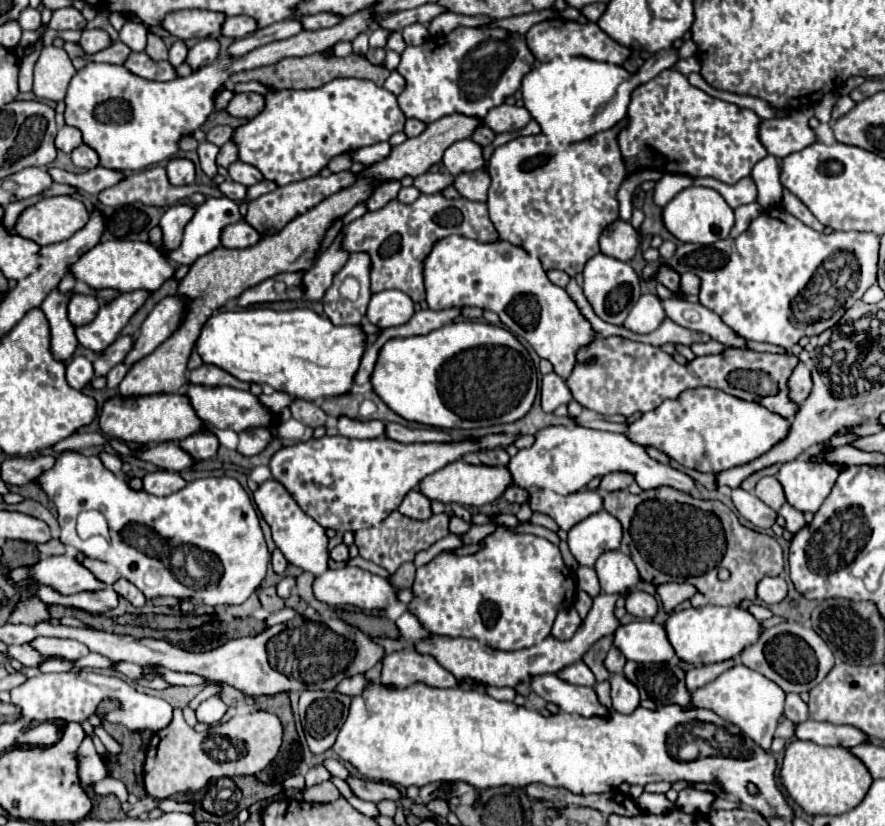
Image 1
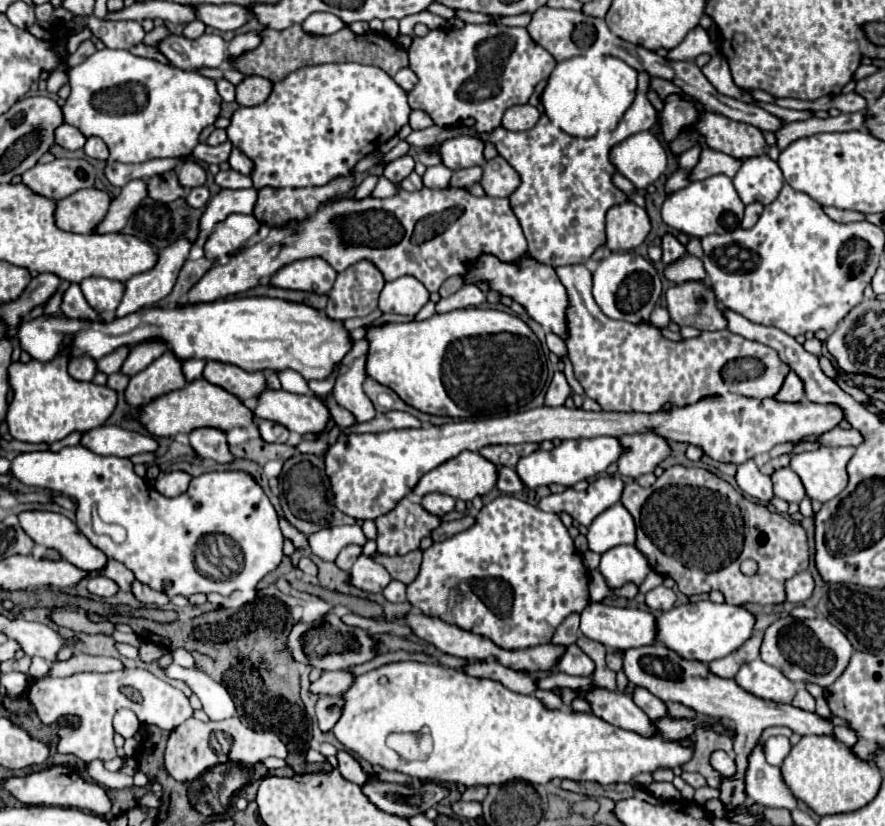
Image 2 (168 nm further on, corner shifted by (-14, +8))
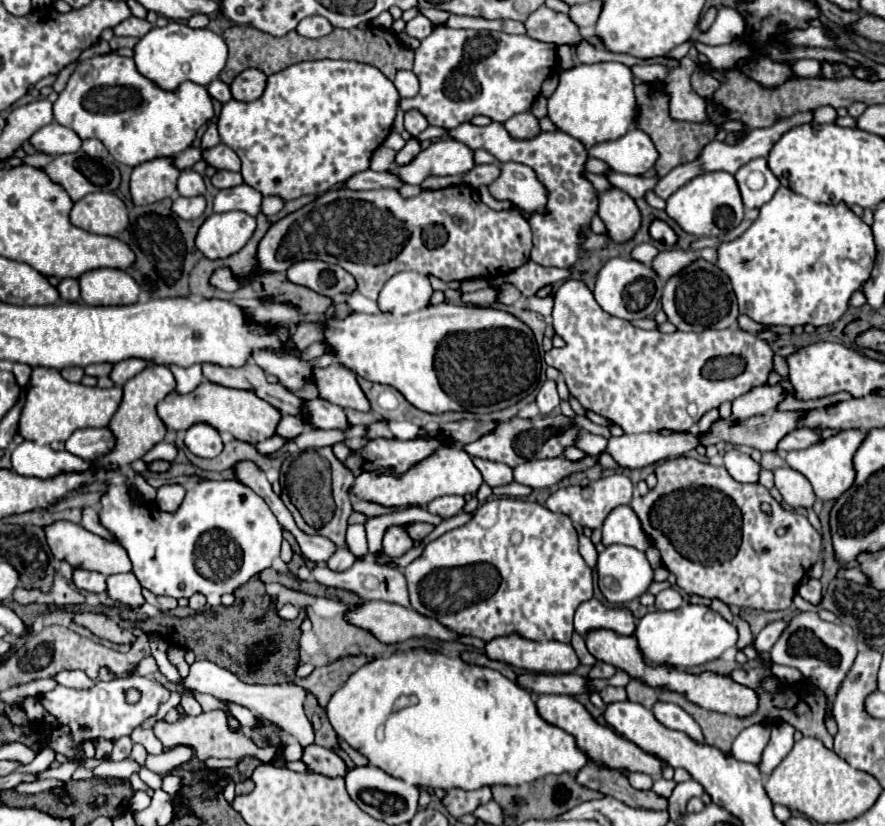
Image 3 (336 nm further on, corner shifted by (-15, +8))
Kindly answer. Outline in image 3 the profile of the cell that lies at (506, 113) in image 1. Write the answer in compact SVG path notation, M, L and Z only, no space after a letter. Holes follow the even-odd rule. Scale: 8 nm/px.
M530 111L518 113L516 117L508 119L504 125L506 125L506 131L508 131L514 139L520 139L520 141L526 141L526 139L532 139L532 137L540 135L538 119L536 119Z

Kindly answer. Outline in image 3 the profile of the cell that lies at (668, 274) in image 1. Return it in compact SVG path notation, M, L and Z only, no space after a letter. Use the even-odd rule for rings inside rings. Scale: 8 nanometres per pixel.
M660 219L652 221L652 225L650 225L650 237L656 239L656 241L666 243L668 247L672 247L676 243L676 233L672 231L672 227L668 223L664 223Z

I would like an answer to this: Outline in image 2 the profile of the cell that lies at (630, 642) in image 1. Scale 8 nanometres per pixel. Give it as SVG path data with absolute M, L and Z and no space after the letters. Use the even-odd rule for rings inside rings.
M589 603L581 611L581 633L593 641L603 643L607 649L633 649L657 643L655 615L641 609L619 609L605 603Z

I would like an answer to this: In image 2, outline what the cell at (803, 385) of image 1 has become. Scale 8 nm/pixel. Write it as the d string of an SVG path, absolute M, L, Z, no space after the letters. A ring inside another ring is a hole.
M789 373L781 391L775 395L777 401L789 401L789 403L797 403L797 401L803 401L805 393L805 387L803 387L803 381L799 381L799 377L795 377L795 373Z

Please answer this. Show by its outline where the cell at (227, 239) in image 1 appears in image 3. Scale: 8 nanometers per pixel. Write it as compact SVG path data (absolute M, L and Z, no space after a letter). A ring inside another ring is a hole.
M244 211L212 213L196 235L196 247L206 259L226 259L240 251L256 229L256 219Z

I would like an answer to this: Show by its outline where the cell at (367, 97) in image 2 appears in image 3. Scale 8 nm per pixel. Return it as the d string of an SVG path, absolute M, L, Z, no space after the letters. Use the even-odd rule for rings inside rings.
M302 61L268 77L262 97L250 103L228 101L218 117L218 133L242 161L240 175L244 183L260 191L264 197L276 195L284 201L302 195L316 195L334 189L354 173L370 167L372 153L388 137L396 117L398 91L376 67L358 61Z

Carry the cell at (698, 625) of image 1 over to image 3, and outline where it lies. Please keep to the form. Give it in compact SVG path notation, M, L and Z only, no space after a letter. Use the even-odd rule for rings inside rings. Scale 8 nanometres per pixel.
M686 603L676 611L646 613L636 623L634 637L640 645L644 661L648 661L650 665L672 665L676 669L684 669L718 659L726 649L736 645L738 631L710 607Z

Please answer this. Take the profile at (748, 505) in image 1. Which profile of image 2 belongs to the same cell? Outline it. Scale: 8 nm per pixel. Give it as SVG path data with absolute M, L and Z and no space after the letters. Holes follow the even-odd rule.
M749 459L749 461L745 461L743 465L737 467L735 479L737 479L737 485L741 487L741 491L745 495L749 495L749 497L753 497L753 499L757 499L765 505L771 503L771 499L773 499L771 479L757 469L753 459Z

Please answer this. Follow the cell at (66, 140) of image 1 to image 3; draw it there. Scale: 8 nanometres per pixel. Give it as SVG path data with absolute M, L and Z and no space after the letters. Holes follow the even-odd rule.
M50 123L38 129L30 137L30 143L36 151L50 153L50 155L62 155L62 153L76 153L82 145L82 139L78 139L78 135L72 129L62 127L58 123Z

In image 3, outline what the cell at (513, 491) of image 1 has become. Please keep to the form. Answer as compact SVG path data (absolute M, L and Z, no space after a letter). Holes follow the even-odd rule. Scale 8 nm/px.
M474 457L472 463L478 467L478 471L482 473L484 483L488 483L490 487L498 487L498 485L506 485L512 483L512 469L504 463L492 463L492 461L484 461Z

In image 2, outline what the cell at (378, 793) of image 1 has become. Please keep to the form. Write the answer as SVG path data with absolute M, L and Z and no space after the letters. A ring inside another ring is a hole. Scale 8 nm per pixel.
M339 751L337 759L339 759L339 771L345 779L349 779L357 785L363 785L363 781L371 781L371 775L367 771L363 771L363 767L347 751Z

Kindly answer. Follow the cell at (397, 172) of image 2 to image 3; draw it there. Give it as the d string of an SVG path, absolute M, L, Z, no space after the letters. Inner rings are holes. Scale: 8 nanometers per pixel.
M410 139L410 141L406 141L406 145L398 151L398 155L396 155L396 163L398 165L406 165L406 163L410 163L418 153L420 153L420 141L418 139Z

